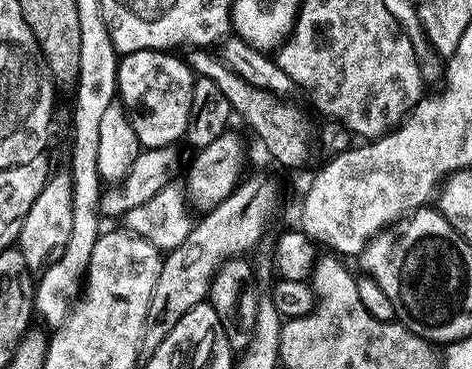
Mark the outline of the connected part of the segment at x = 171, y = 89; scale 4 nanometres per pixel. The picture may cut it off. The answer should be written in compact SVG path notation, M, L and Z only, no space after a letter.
M136 50L118 62L117 99L126 109L128 122L132 122L143 149L170 148L186 134L196 77L185 59L174 55L170 50Z

